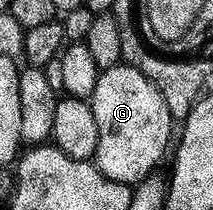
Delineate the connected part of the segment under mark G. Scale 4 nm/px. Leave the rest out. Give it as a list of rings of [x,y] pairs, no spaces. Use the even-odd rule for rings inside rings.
[[[125,63],[101,70],[94,93],[88,98],[92,115],[96,115],[96,151],[93,164],[108,179],[135,186],[151,176],[172,145],[170,132],[175,132],[176,121],[170,116],[164,95],[136,67]]]

